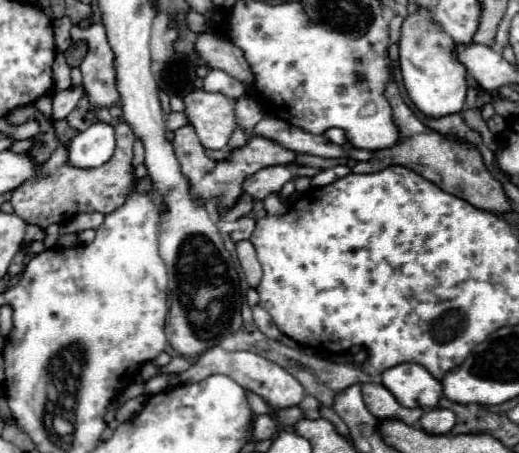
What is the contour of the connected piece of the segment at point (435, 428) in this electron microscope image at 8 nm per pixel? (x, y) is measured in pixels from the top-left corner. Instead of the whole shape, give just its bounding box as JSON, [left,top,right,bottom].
[420,408,456,434]

